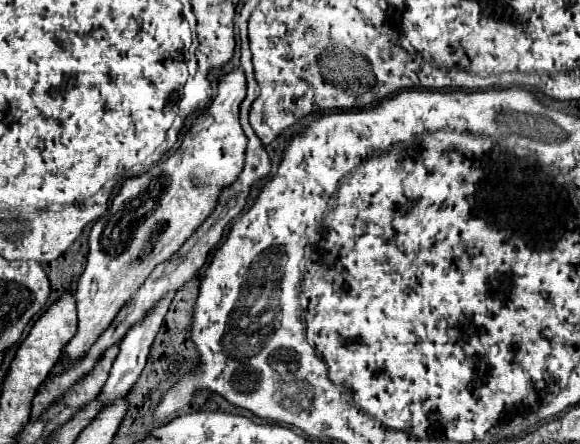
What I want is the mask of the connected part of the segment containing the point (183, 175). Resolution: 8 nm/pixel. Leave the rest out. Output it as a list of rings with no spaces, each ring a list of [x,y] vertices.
[[[233,69],[231,73],[225,73],[219,77],[217,83],[217,97],[211,101],[207,111],[203,111],[185,133],[185,139],[181,147],[163,163],[153,165],[149,171],[129,177],[119,193],[113,197],[111,207],[107,215],[99,217],[89,233],[89,257],[87,267],[83,275],[79,277],[77,285],[77,313],[79,313],[79,329],[77,335],[69,341],[69,345],[63,349],[63,353],[73,361],[81,357],[89,345],[111,325],[117,311],[125,305],[127,299],[141,287],[141,281],[147,279],[147,275],[163,261],[167,261],[181,245],[183,241],[213,213],[213,207],[217,205],[217,195],[221,189],[237,179],[237,175],[243,169],[245,159],[245,133],[239,125],[239,105],[245,99],[247,93],[247,81],[243,69]]]

